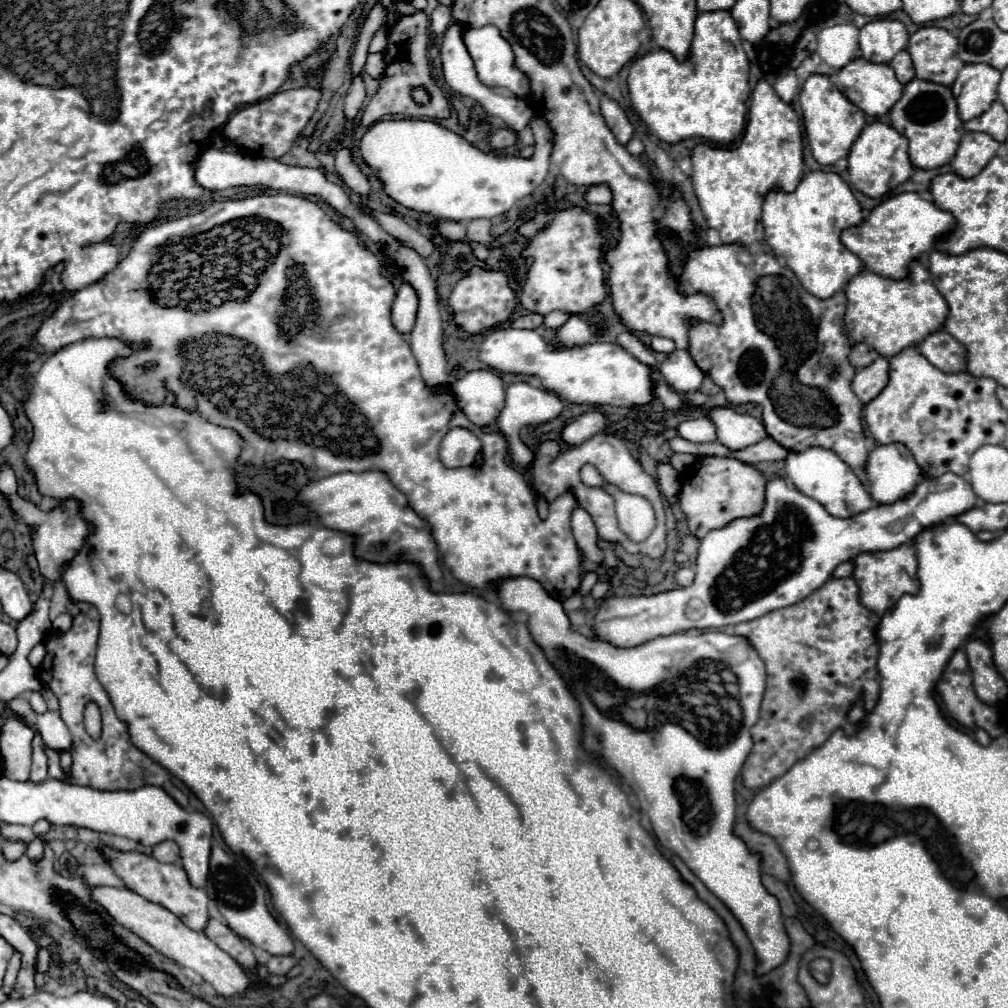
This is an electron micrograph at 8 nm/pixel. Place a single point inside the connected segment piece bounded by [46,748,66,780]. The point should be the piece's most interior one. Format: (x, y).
(54, 768)

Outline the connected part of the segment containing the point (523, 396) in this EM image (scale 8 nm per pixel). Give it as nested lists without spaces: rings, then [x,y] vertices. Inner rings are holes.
[[[526,382],[510,384],[508,388],[506,388],[506,406],[504,406],[504,410],[500,412],[500,416],[498,416],[496,422],[498,422],[500,432],[508,438],[508,444],[510,444],[510,450],[512,450],[514,463],[526,469],[530,467],[533,462],[533,458],[530,458],[532,454],[527,452],[529,449],[527,449],[521,440],[518,440],[520,428],[522,428],[522,426],[540,426],[540,424],[544,424],[544,422],[550,422],[550,420],[554,420],[554,418],[562,412],[562,408],[564,408],[564,404],[560,402],[558,396],[554,396],[554,394],[550,394],[550,392],[546,392],[546,390],[540,390],[540,388],[532,388],[532,386],[528,386]]]

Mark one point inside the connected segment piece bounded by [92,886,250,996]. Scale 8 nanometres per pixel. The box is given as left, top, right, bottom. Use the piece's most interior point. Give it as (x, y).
(159, 927)

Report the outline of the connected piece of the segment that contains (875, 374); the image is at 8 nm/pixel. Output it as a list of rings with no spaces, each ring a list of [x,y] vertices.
[[[880,356],[874,364],[860,368],[856,372],[852,390],[862,400],[862,404],[868,404],[884,390],[886,384],[888,384],[888,360]]]

